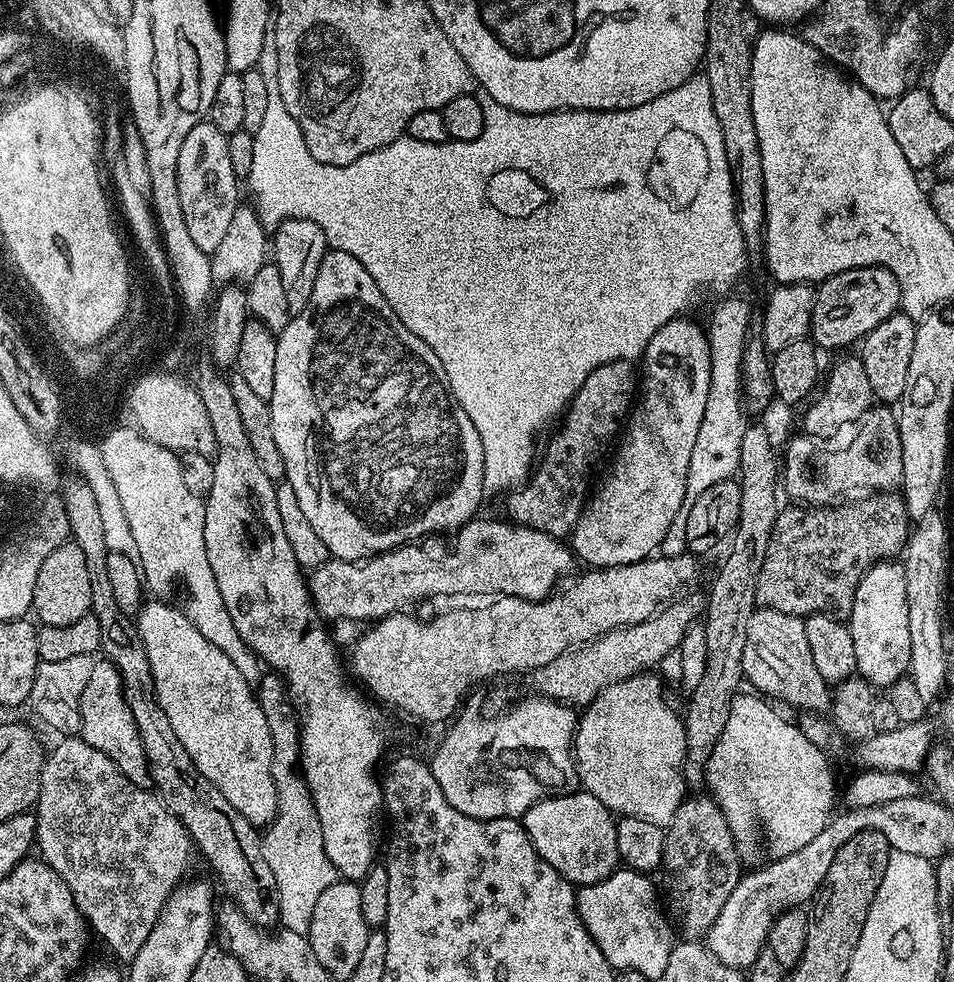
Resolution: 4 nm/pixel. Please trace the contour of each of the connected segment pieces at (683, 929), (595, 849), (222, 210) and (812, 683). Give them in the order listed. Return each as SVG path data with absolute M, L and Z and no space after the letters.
M708 794L689 795L664 828L662 850L662 900L671 923L684 940L700 942L707 937L714 918L726 906L726 898L738 886L742 875L740 863L742 857L736 849L736 840L715 800Z
M583 790L546 798L534 806L530 806L530 810L526 810L526 814L522 818L524 829L534 846L534 850L538 850L542 859L550 862L550 866L554 866L554 870L558 870L558 874L565 876L573 886L597 884L621 867L622 861L618 854L618 838L616 837L616 821L617 817L606 805L598 802L598 798L594 798L594 794Z
M202 122L186 134L182 150L178 150L178 202L182 202L182 218L186 220L186 230L194 238L198 250L211 253L218 250L226 229L230 227L230 217L238 207L236 200L238 181L230 166L228 138L210 122Z
M757 607L750 618L750 626L746 626L746 650L742 654L742 670L745 681L749 685L752 683L751 687L757 693L773 701L781 700L782 703L789 704L792 708L801 708L799 710L801 713L824 714L832 707L833 689L822 678L822 674L818 674L818 666L814 666L810 646L806 643L806 626L801 617Z

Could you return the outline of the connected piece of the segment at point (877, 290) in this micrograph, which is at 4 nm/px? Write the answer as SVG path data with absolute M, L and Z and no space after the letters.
M884 267L855 268L834 274L815 289L810 339L820 350L859 342L874 326L899 311L900 302L898 280Z

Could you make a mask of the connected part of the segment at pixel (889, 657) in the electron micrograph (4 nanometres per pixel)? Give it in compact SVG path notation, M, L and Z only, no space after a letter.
M881 562L864 575L854 594L854 606L847 626L854 638L856 672L873 689L887 689L889 684L909 671L910 633L903 563Z

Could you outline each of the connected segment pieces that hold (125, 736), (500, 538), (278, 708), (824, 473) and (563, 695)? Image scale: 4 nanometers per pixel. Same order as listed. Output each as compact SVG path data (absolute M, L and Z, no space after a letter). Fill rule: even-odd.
M100 658L92 665L86 690L82 690L79 735L90 746L94 746L94 750L106 754L106 758L110 758L110 762L114 762L114 766L118 766L118 770L122 770L122 774L134 782L134 786L146 789L153 787L142 738L138 734L134 714L130 714L130 706L126 706L122 678L109 660Z
M473 518L465 522L462 527L456 529L452 535L437 534L435 536L425 536L422 540L417 540L411 544L401 544L399 548L391 548L389 552L384 552L380 556L371 556L369 560L337 560L329 558L325 564L311 569L306 583L308 593L312 595L312 603L316 605L316 611L320 613L325 621L335 622L338 620L358 620L361 622L375 622L391 616L392 613L407 609L407 604L416 604L419 600L424 600L427 596L484 596L480 598L492 598L497 596L517 596L523 600L547 600L553 592L557 591L558 585L565 579L564 575L572 568L574 553L567 543L559 536L551 536L542 530L534 530L517 526L515 523L504 520L480 520Z
M265 671L255 687L256 700L262 714L266 714L266 726L270 726L272 761L270 770L278 794L278 810L271 824L263 829L260 845L266 854L266 863L274 870L274 882L278 882L280 899L280 924L307 936L310 918L314 918L314 906L326 886L336 883L338 873L326 856L322 838L322 826L314 798L308 783L298 771L300 762L300 717L292 699L288 696L288 685L277 672Z
M873 406L858 422L858 427L864 434L856 436L858 438L858 442L854 442L854 446L858 448L856 452L868 452L870 446L866 446L866 444L872 438L872 442L876 440L876 446L874 446L876 454L822 456L826 460L822 460L822 464L818 462L818 466L816 466L820 484L812 484L812 486L808 484L808 492L806 492L806 462L800 462L800 460L804 460L802 452L796 452L795 443L794 446L786 446L783 449L782 454L790 454L790 456L782 456L782 464L790 464L790 466L782 466L782 484L790 484L790 491L786 493L789 501L799 502L804 506L832 506L841 498L847 497L844 496L847 492L856 492L852 494L891 492L901 485L904 478L902 474L902 438L897 413L888 406ZM796 468L798 468L798 472L796 472ZM818 468L820 468L820 472L818 472Z
M680 598L671 604L664 605L652 619L646 622L638 622L625 628L610 630L606 634L597 636L595 640L589 640L587 644L578 644L569 652L558 654L558 658L554 658L554 662L546 662L546 666L533 668L530 673L531 691L542 696L548 696L552 700L558 700L561 704L586 706L591 700L598 698L598 694L602 694L602 690L606 690L606 686L614 686L614 682L622 682L631 676L639 676L655 669L666 654L679 647L688 628L697 623L698 612L696 616L695 606L684 599Z

